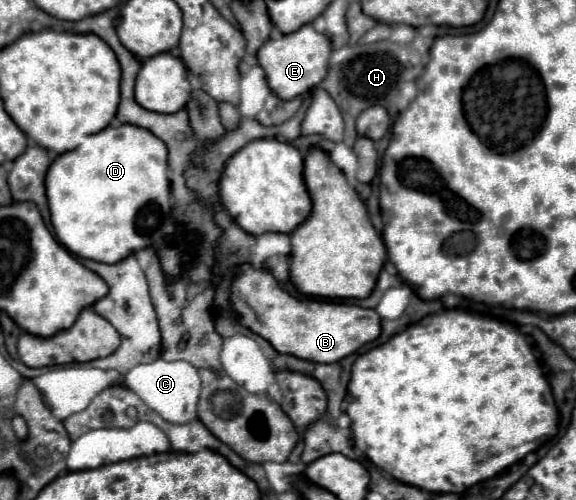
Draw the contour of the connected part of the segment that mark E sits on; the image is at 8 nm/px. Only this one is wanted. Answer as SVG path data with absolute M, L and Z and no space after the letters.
M305 25L295 33L271 37L257 51L257 63L265 71L267 85L279 99L295 99L313 87L317 87L327 75L327 61L331 53L331 41L317 33L313 25Z

